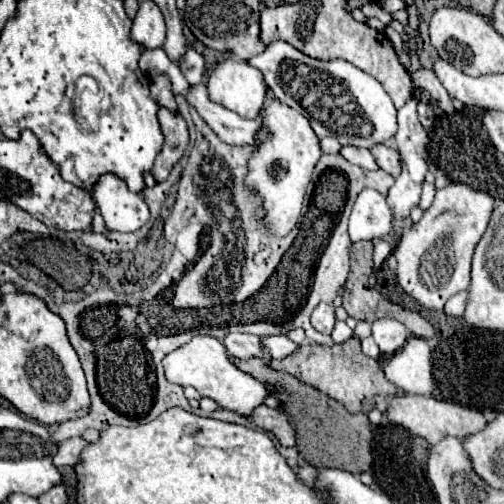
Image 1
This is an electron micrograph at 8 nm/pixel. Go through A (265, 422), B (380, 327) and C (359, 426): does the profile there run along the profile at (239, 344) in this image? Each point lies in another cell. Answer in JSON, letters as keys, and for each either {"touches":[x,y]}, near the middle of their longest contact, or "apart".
{"A":"apart","B":"apart","C":{"touches":[249,357]}}

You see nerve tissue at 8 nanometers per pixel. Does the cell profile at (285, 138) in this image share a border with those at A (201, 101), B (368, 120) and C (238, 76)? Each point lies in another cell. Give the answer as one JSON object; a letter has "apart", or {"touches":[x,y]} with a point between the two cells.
{"A":{"touches":[257,131]},"B":{"touches":[300,113]},"C":{"touches":[262,107]}}

